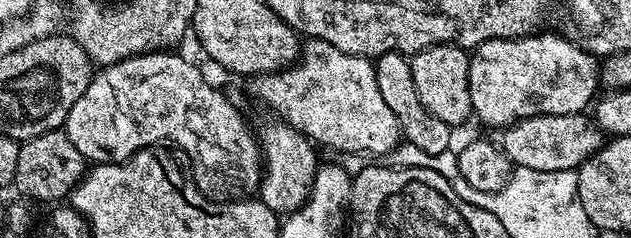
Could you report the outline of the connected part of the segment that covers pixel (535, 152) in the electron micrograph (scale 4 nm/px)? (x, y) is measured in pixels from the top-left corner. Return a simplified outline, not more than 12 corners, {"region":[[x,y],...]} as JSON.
{"region":[[582,113],[526,117],[496,143],[511,164],[577,170],[604,144]]}

